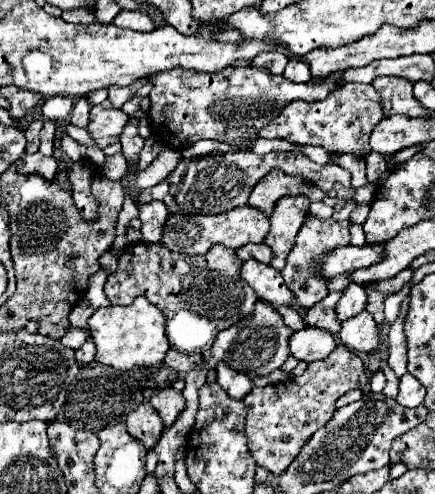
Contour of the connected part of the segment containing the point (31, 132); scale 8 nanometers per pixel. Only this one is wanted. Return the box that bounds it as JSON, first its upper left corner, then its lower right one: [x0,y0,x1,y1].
[25,122,43,154]

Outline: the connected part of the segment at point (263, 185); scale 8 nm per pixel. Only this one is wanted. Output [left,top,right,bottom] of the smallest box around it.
[249,172,333,216]

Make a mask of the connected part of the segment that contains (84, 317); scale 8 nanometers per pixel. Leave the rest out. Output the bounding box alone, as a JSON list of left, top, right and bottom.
[71,306,95,330]

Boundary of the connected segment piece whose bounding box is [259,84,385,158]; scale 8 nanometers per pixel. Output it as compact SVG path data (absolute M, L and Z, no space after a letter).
M345 84L335 88L325 100L317 102L291 102L281 110L281 114L267 124L259 136L261 138L283 138L293 144L323 146L331 154L353 154L365 158L369 148L369 136L373 128L383 120L381 100L371 84Z

